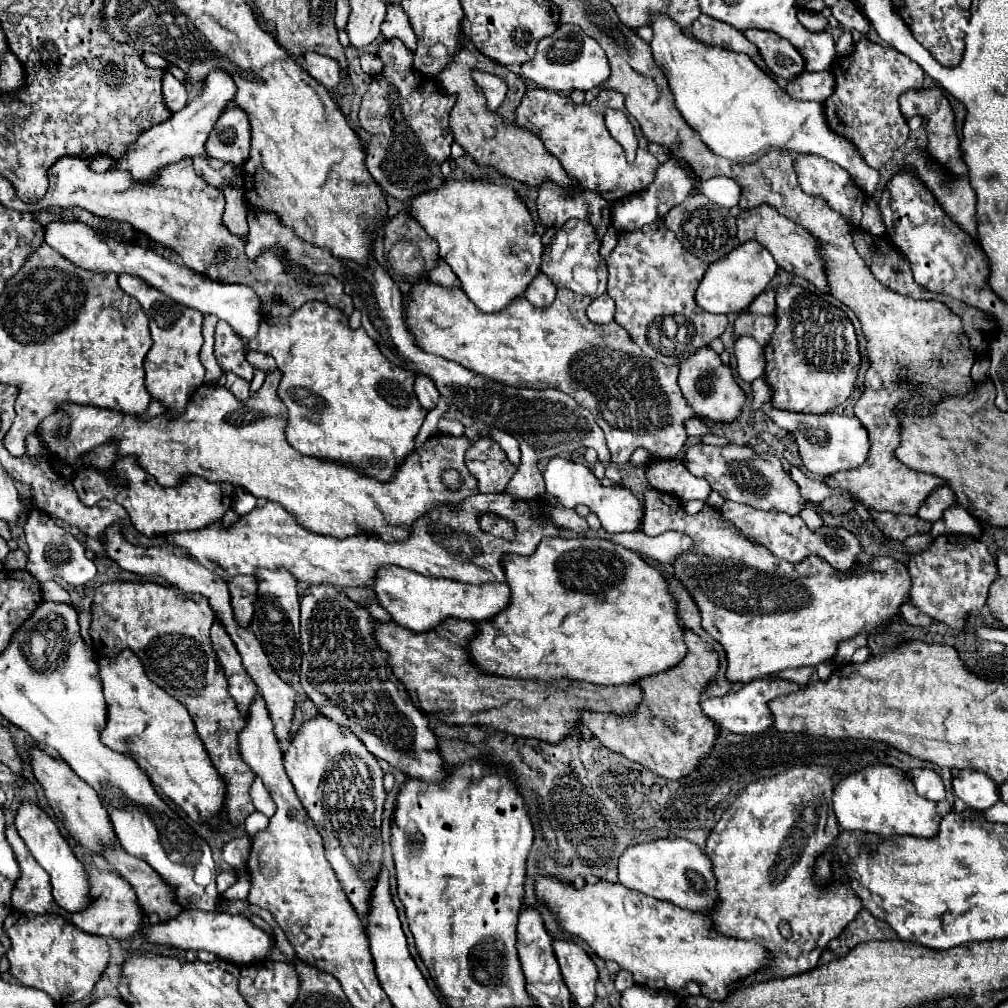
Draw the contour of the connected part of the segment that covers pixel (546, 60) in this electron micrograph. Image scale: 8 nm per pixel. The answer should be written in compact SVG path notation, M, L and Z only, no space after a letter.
M560 24L552 36L538 42L536 56L520 66L520 76L538 84L540 88L554 92L586 92L600 86L610 76L610 64L600 44L594 38L586 36L586 32L582 32L580 26Z

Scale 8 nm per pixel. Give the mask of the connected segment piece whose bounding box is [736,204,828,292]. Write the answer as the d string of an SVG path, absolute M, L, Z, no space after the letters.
M760 204L756 208L742 210L736 218L736 224L738 224L738 240L740 242L748 242L748 240L760 242L774 256L776 264L782 266L786 272L798 274L798 276L806 278L808 282L812 282L822 292L828 292L824 266L818 256L818 244L816 244L816 240L812 240L812 236L806 232L806 228L788 220L786 216L782 216L780 212L776 212L776 208L772 208L768 204Z

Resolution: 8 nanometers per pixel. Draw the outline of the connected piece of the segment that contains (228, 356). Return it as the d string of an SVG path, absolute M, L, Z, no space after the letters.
M218 322L216 324L214 340L216 340L214 354L216 354L218 364L222 364L222 368L230 368L236 376L240 376L240 378L244 378L244 380L250 382L254 378L254 368L244 358L246 344L232 330L232 326L224 324L224 322Z

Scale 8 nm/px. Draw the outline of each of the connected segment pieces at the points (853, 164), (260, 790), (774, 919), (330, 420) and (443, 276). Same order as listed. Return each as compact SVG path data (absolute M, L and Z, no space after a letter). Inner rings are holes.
M650 12L650 28L654 30L650 48L656 64L668 78L676 108L714 154L734 162L756 162L772 148L796 154L818 154L848 170L868 196L876 192L878 172L856 156L852 144L844 144L840 136L828 132L820 102L798 102L788 98L748 56L698 42L668 16Z
M260 778L254 780L254 784L250 788L250 796L252 796L252 802L254 802L256 810L264 812L266 816L272 816L274 814L274 800L270 798L270 794L264 788L264 782Z
M812 764L780 772L768 780L758 780L736 798L736 802L722 814L720 822L710 830L706 840L706 854L712 860L718 898L714 902L716 906L712 906L712 912L706 916L712 920L712 928L716 928L716 932L722 932L728 938L732 936L760 942L768 950L766 966L738 982L736 988L786 978L816 968L828 942L834 940L862 908L858 896L846 886L842 868L836 870L838 882L826 890L816 888L812 882L812 868L816 858L826 852L834 844L834 838L840 834L838 820L832 810L832 776L834 770ZM780 922L788 922L792 926L790 938L780 934Z
M306 302L292 316L280 318L280 322L264 320L258 334L248 340L248 348L262 350L276 358L278 370L282 372L278 396L288 408L286 438L298 452L306 456L348 460L378 480L390 480L396 466L414 450L414 436L426 416L412 388L416 374L386 360L374 340L362 328L350 330L342 316L340 310L326 302Z
M440 260L440 264L430 272L430 282L436 282L436 284L442 284L442 286L454 286L456 284L456 274L452 272L452 268Z

